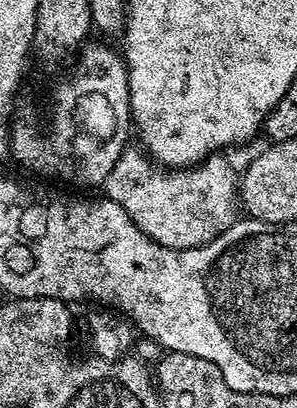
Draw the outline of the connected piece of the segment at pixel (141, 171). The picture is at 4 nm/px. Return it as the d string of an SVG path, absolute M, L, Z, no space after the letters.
M128 146L124 148L121 158L117 158L117 166L109 170L101 188L107 191L104 192L106 199L117 202L117 206L129 214L129 218L150 240L156 240L166 248L180 249L200 248L235 224L235 204L237 208L237 193L241 184L237 174L230 168L226 155L212 154L192 167L168 170L156 164L142 147Z

